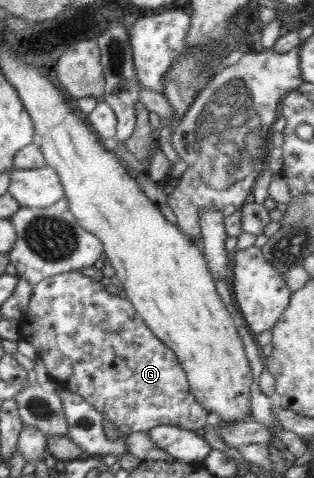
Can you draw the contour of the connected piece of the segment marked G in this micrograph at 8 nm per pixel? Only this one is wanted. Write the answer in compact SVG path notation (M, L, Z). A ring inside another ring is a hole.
M73 271L38 282L32 288L26 312L19 318L18 332L20 340L35 347L49 378L93 405L102 418L107 417L114 423L121 437L149 431L157 425L175 425L192 431L205 428L210 412L191 393L187 373L175 352L147 327L129 299L109 293L101 281Z

